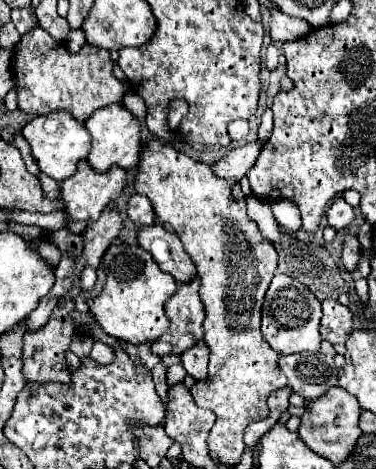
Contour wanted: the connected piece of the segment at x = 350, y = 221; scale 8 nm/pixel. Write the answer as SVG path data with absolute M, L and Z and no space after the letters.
M343 197L337 199L337 201L327 209L325 217L327 217L327 223L329 223L331 227L335 227L337 231L355 225L355 221L357 221L355 207L351 207Z

